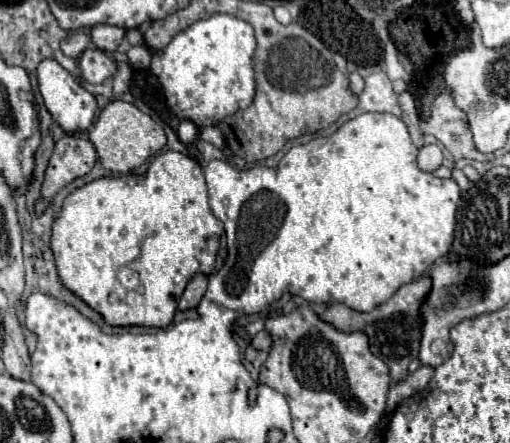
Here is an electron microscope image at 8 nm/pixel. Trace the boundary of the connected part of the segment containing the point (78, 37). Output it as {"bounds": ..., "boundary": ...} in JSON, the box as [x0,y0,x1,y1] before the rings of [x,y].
{"bounds":[60,32,92,58],"boundary":[[[70,32],[68,38],[60,42],[62,52],[64,52],[66,56],[70,56],[70,58],[78,58],[78,56],[80,56],[84,50],[88,50],[90,46],[92,46],[90,36],[84,34],[84,32]]]}

